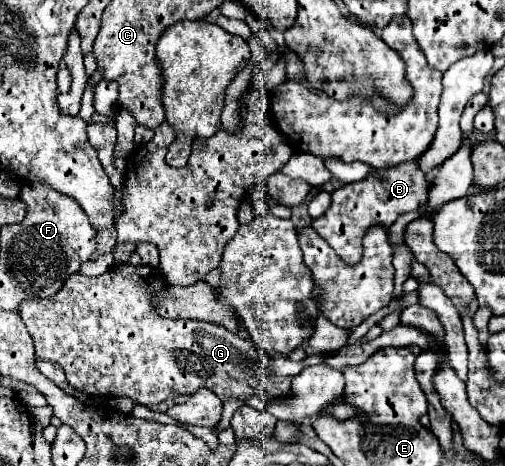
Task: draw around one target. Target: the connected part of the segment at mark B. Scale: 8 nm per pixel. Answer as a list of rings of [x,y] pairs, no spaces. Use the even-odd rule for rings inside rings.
[[[417,160],[399,164],[395,168],[377,170],[375,176],[369,176],[361,182],[345,184],[335,190],[331,194],[331,206],[321,218],[313,220],[313,228],[321,238],[327,240],[327,244],[337,252],[339,258],[343,258],[347,264],[357,264],[363,256],[361,238],[365,236],[367,228],[373,224],[383,224],[385,228],[389,228],[403,212],[427,206],[427,192],[429,188],[425,182],[425,174],[419,170]]]

